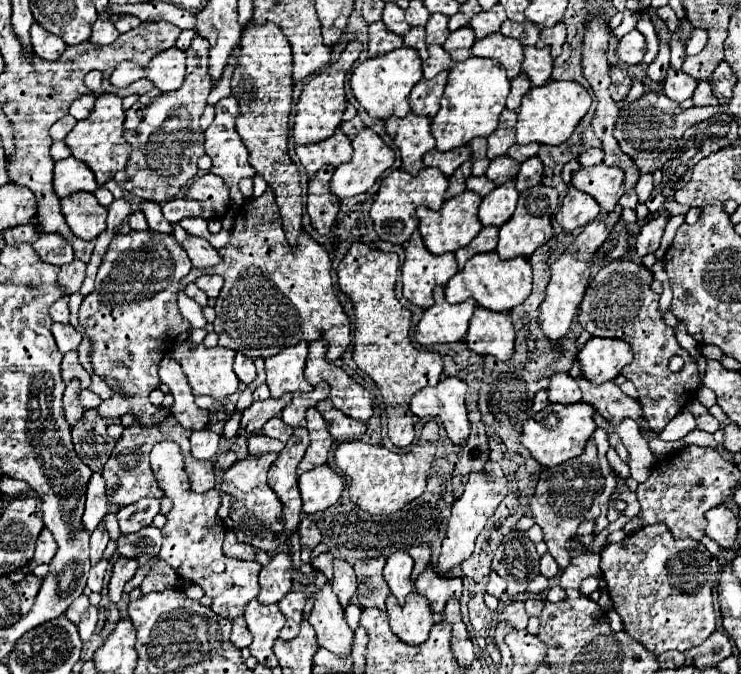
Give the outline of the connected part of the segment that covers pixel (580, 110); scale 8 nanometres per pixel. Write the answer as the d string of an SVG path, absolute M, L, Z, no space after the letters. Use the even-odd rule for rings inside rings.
M549 80L543 86L533 86L527 96L523 96L521 106L517 110L519 114L519 122L517 122L517 144L561 144L565 142L575 126L579 124L579 120L587 114L591 106L591 96L587 94L587 90L571 80Z

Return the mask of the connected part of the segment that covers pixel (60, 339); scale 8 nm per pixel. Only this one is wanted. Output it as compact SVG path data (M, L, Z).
M53 324L51 332L55 336L59 352L63 352L63 354L69 350L77 350L81 344L81 334L71 324Z

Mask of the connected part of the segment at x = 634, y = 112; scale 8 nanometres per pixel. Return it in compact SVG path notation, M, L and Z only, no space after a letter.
M649 92L649 94L643 94L631 106L621 108L619 120L615 126L615 138L621 146L621 150L635 160L635 164L639 166L639 172L655 172L667 162L667 158L675 150L675 144L679 142L679 138L683 136L683 132L689 126L693 126L701 120L707 120L713 114L721 114L721 112L723 112L721 106L703 106L703 108L681 110L679 104L669 100L665 94Z

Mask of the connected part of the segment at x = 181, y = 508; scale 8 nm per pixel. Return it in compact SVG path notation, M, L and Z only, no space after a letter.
M159 442L151 450L151 468L165 496L171 498L173 508L167 514L167 524L161 528L163 546L159 550L159 560L165 560L179 576L179 580L187 584L197 584L203 592L213 600L211 610L219 616L231 616L233 630L231 642L237 648L245 648L251 644L251 632L243 618L243 608L249 600L259 596L259 572L261 566L257 562L243 562L235 558L227 558L221 552L225 522L217 516L217 508L221 506L221 496L217 490L209 490L205 494L195 494L189 486L189 478L183 470L183 456L175 442Z

